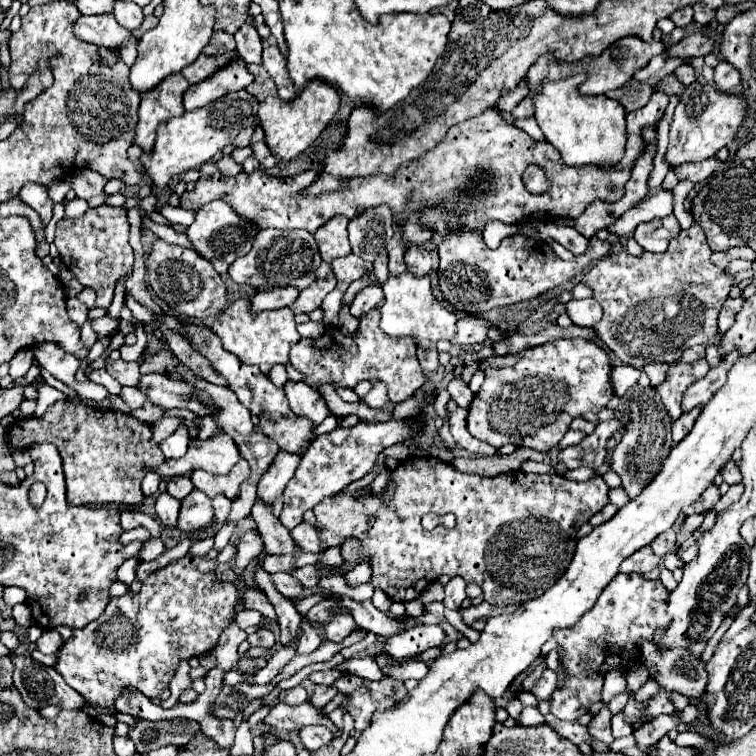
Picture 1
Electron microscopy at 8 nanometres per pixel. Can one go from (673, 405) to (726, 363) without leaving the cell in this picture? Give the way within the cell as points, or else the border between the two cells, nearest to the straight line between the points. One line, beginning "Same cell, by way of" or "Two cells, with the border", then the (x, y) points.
Two cells, with the border (682, 414), (681, 402), (685, 390), (687, 390), (687, 388), (691, 384), (694, 384), (697, 380), (704, 378), (709, 373), (710, 368)

